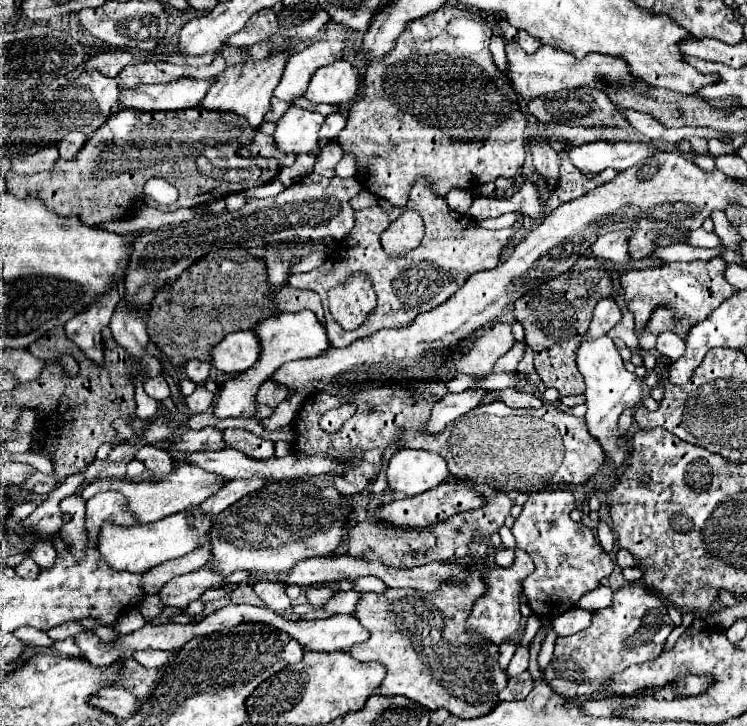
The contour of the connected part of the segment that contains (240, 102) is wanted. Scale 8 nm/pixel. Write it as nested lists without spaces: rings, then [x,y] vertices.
[[[281,51],[281,53],[275,53],[275,55],[261,59],[261,61],[247,61],[245,65],[225,69],[219,75],[219,81],[215,83],[215,87],[209,89],[207,101],[203,101],[201,107],[207,109],[207,111],[235,113],[239,117],[245,117],[247,123],[251,123],[253,127],[259,125],[263,121],[263,115],[271,109],[269,99],[273,97],[273,89],[283,75],[285,61],[287,61],[287,53]]]

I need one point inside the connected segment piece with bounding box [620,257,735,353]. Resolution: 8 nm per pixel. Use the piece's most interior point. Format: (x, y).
(692, 289)

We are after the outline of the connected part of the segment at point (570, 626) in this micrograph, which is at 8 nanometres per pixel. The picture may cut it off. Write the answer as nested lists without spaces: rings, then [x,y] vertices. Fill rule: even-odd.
[[[575,607],[575,609],[569,609],[563,615],[557,615],[551,623],[553,623],[555,633],[565,637],[565,635],[573,635],[573,633],[579,633],[579,631],[587,629],[587,625],[591,625],[591,617],[593,615],[595,615],[593,611]]]

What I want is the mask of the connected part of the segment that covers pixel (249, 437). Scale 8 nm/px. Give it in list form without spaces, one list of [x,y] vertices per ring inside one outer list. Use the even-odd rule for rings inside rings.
[[[227,429],[223,433],[223,439],[225,439],[225,447],[229,449],[239,449],[241,453],[247,453],[249,457],[255,457],[255,459],[269,459],[273,457],[273,441],[269,439],[263,439],[247,429]]]

